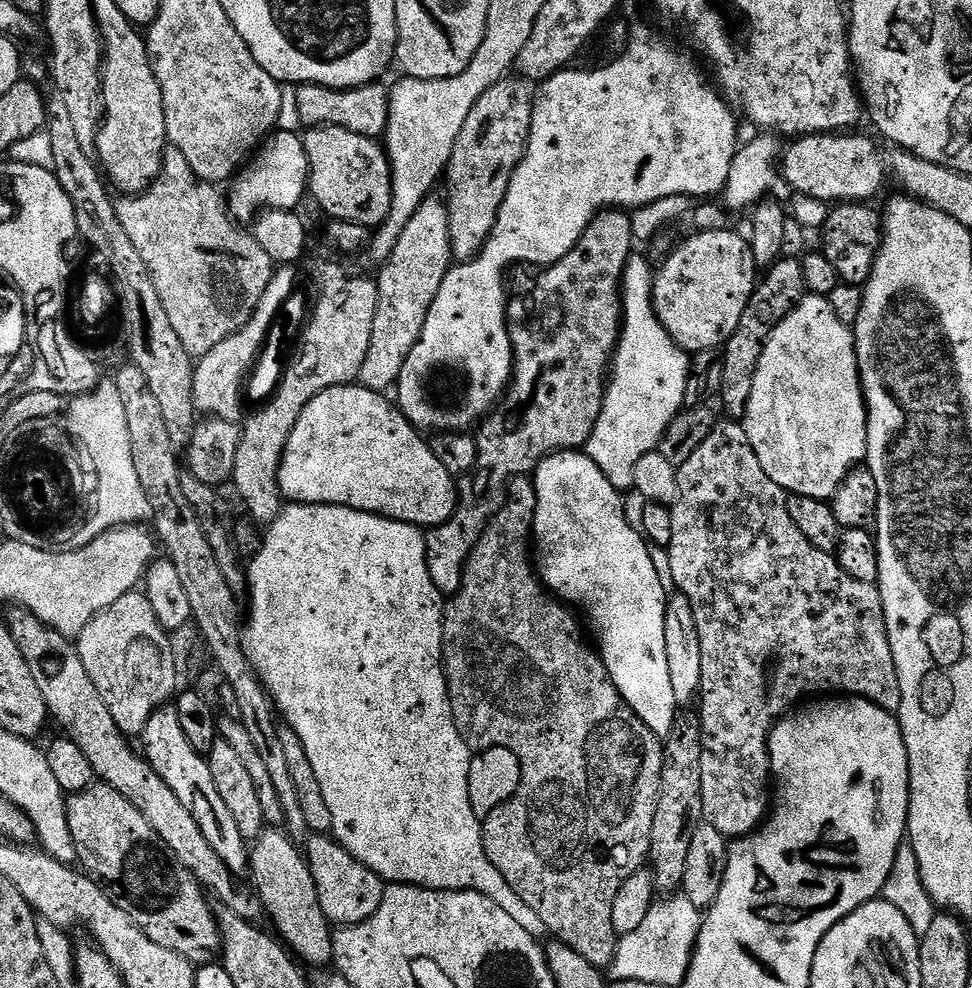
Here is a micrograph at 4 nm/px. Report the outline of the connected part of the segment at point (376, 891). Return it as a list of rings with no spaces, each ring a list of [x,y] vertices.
[[[312,834],[307,837],[306,859],[308,869],[318,890],[318,902],[322,914],[326,914],[333,926],[351,926],[366,922],[382,906],[386,887],[374,870],[362,866],[358,858],[350,855],[339,842],[328,834]]]

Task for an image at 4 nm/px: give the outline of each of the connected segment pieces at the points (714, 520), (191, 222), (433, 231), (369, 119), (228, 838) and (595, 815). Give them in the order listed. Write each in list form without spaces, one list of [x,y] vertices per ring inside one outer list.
[[[724,418],[714,426],[714,430],[710,430],[710,438],[706,438],[706,442],[702,442],[702,446],[698,446],[698,450],[694,450],[694,454],[690,454],[690,459],[678,469],[678,498],[675,504],[671,505],[674,535],[670,538],[667,550],[672,584],[675,591],[690,602],[690,610],[694,612],[694,626],[698,626],[698,642],[702,642],[702,682],[698,697],[700,728],[705,734],[700,763],[702,810],[704,820],[710,826],[714,826],[714,830],[729,838],[747,836],[748,833],[756,831],[765,819],[770,808],[768,735],[775,728],[776,721],[787,716],[801,701],[817,694],[859,696],[861,700],[874,702],[882,710],[893,714],[899,713],[902,702],[902,690],[898,686],[894,654],[890,654],[890,638],[886,630],[879,587],[876,584],[858,582],[853,576],[846,574],[846,570],[842,570],[840,561],[833,553],[810,546],[802,530],[794,526],[794,518],[790,518],[788,498],[789,493],[780,488],[778,482],[774,482],[770,474],[766,474],[766,470],[762,470],[762,462],[758,462],[758,454],[754,454],[754,446],[750,446],[750,438],[746,438],[743,423]]]
[[[169,147],[154,183],[138,196],[124,196],[115,201],[117,220],[130,236],[131,242],[134,242],[179,341],[193,358],[210,354],[218,342],[226,342],[226,338],[250,322],[262,294],[266,294],[266,286],[270,286],[274,271],[271,258],[262,250],[262,246],[258,246],[251,231],[244,229],[243,232],[240,229],[243,227],[233,220],[220,191],[217,185],[200,180],[194,170],[190,170],[190,162],[186,162],[182,150]]]
[[[436,194],[429,195],[418,206],[414,218],[406,222],[398,246],[394,246],[387,260],[383,261],[380,276],[375,277],[378,310],[374,314],[370,350],[366,350],[366,362],[362,362],[360,371],[359,383],[363,387],[381,394],[395,389],[402,366],[406,366],[406,358],[410,358],[410,350],[414,350],[422,326],[426,326],[426,314],[430,314],[438,286],[442,286],[453,260],[447,203],[441,197],[439,200]]]
[[[380,82],[363,84],[361,88],[327,88],[321,84],[299,85],[296,92],[300,123],[305,129],[338,126],[342,130],[350,130],[350,134],[362,134],[371,140],[383,137],[390,118],[390,98],[388,97],[389,89],[383,88],[382,85],[383,83]]]
[[[165,706],[160,708],[146,722],[142,733],[144,740],[143,755],[146,757],[149,766],[174,790],[174,795],[186,810],[194,816],[194,822],[198,824],[198,830],[202,830],[206,842],[210,842],[210,847],[222,862],[232,871],[232,875],[240,878],[244,872],[250,868],[250,844],[242,838],[242,830],[238,830],[238,825],[234,823],[234,817],[230,814],[226,802],[222,802],[222,797],[218,795],[217,788],[214,787],[214,777],[210,774],[210,766],[207,759],[186,739],[186,733],[182,730],[182,722],[178,722],[178,714],[175,707]]]
[[[513,476],[506,492],[503,506],[493,514],[482,538],[478,538],[474,550],[468,556],[462,586],[444,604],[444,677],[448,683],[448,701],[454,722],[469,746],[508,748],[520,759],[522,766],[522,782],[516,793],[502,806],[498,806],[498,810],[483,817],[486,858],[490,858],[494,870],[498,870],[498,874],[502,874],[502,878],[510,882],[510,890],[514,890],[514,894],[518,894],[518,898],[522,898],[522,902],[526,902],[526,906],[530,906],[530,910],[534,910],[534,914],[538,914],[538,918],[546,922],[549,933],[559,943],[570,946],[570,950],[582,954],[586,962],[604,970],[611,965],[618,943],[614,930],[614,897],[618,890],[622,890],[622,882],[641,871],[648,860],[650,829],[654,827],[654,814],[658,810],[660,797],[664,746],[661,737],[655,736],[634,714],[632,707],[620,698],[620,692],[614,686],[599,651],[591,643],[588,645],[584,641],[584,636],[572,617],[573,609],[550,595],[534,567],[530,541],[534,536],[532,523],[536,513],[535,483],[528,476]]]

